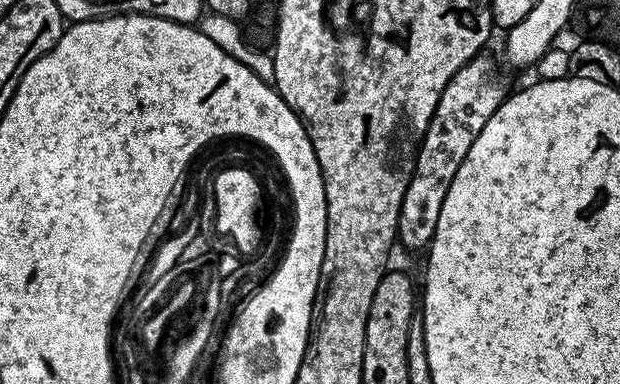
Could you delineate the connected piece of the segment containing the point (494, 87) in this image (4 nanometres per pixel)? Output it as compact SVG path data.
M477 55L456 72L454 79L446 83L446 91L442 91L438 107L434 107L430 127L416 156L416 171L402 199L402 211L396 228L399 244L404 244L408 249L424 251L431 246L434 231L440 226L446 191L450 191L450 183L454 183L454 175L458 175L458 167L462 167L466 151L474 147L474 139L478 139L478 131L486 127L486 119L490 119L490 115L494 115L505 97L509 96L510 88L500 70L501 62L484 56Z

